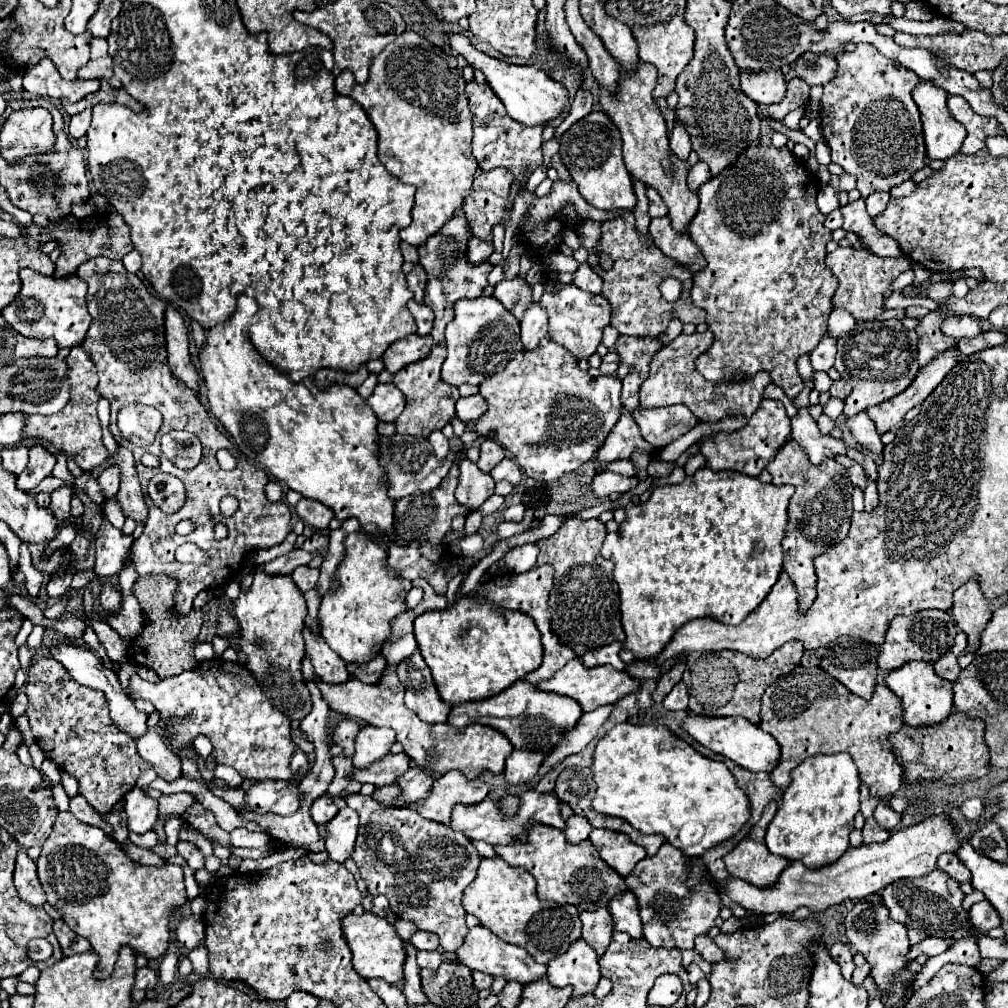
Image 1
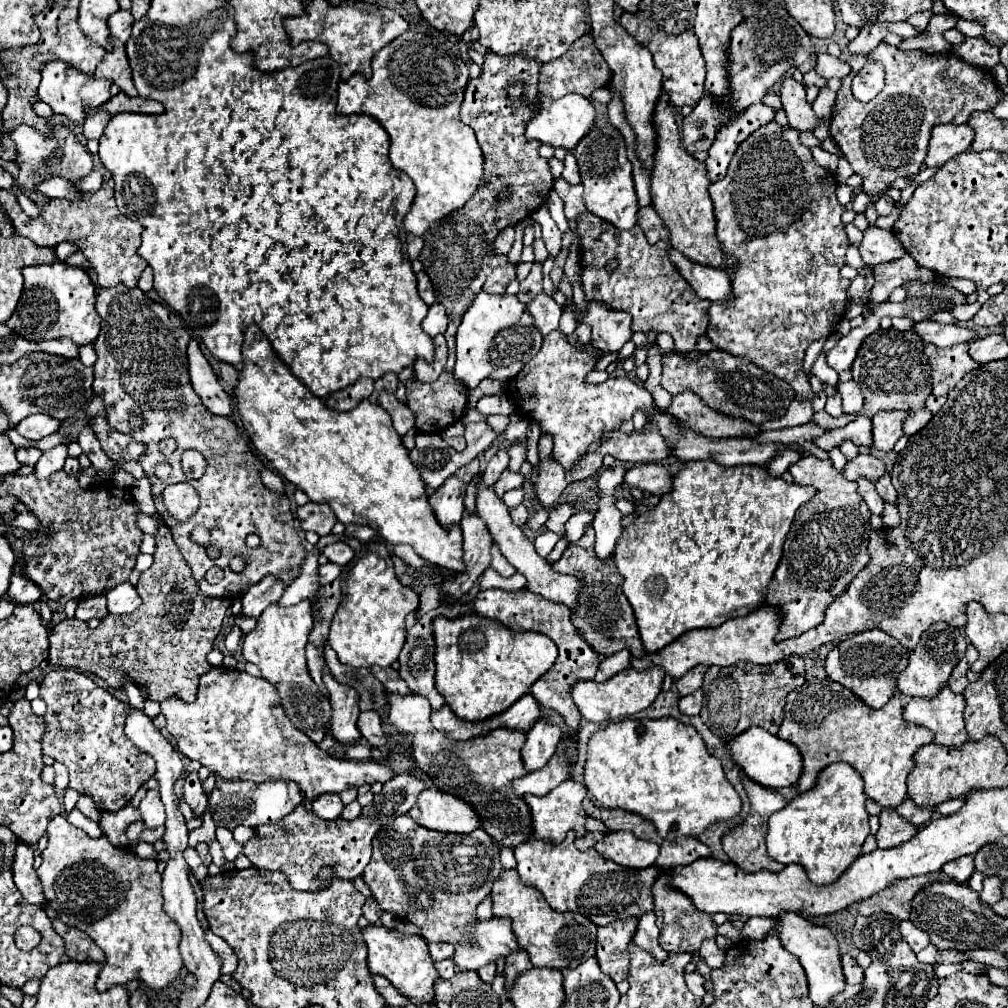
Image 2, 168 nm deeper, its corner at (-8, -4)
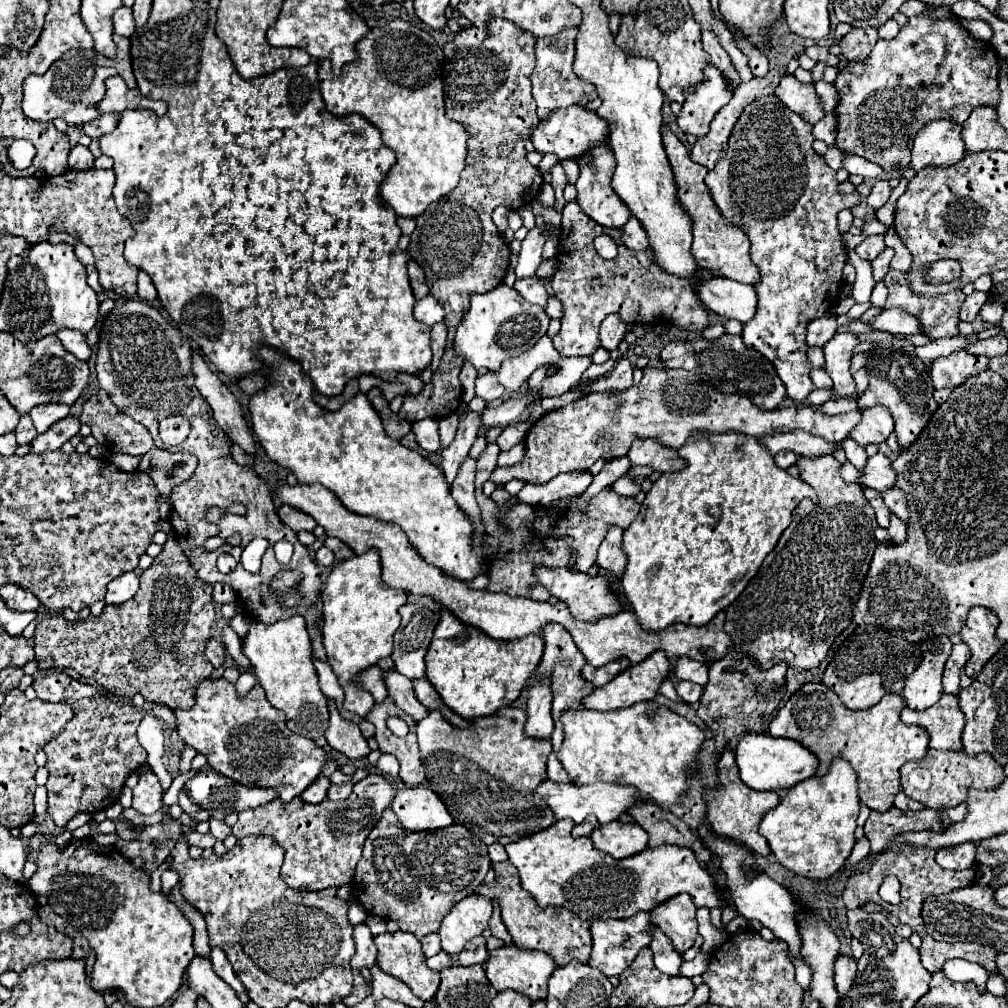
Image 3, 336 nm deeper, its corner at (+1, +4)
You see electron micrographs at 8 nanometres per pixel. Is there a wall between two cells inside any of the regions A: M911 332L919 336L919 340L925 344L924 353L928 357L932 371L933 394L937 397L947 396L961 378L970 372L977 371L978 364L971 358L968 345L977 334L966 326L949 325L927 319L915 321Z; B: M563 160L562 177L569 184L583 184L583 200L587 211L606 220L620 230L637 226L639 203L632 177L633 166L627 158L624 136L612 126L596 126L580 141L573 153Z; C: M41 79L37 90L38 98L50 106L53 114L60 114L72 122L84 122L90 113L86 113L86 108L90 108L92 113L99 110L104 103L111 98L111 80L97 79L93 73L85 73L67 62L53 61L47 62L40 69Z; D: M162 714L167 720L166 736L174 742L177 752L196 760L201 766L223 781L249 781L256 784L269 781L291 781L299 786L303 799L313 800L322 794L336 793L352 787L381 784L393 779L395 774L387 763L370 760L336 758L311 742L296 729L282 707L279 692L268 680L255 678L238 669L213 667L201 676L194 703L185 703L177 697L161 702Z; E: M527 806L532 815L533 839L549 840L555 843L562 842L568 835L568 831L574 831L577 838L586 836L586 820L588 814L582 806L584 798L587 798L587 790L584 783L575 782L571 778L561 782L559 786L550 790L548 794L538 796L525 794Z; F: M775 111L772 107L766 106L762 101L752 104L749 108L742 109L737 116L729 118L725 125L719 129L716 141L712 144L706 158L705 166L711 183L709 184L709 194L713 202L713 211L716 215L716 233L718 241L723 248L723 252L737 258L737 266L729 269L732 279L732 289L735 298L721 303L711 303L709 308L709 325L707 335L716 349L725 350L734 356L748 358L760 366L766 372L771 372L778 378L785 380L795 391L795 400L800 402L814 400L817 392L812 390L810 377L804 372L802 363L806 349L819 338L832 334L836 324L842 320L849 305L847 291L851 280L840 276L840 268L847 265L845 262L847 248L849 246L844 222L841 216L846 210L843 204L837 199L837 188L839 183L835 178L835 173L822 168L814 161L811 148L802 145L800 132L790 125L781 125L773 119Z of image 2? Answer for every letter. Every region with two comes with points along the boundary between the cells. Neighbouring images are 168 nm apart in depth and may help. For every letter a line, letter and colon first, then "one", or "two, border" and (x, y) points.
A: two, border (967, 344), (949, 347), (938, 347), (932, 343), (925, 345)
B: two, border (573, 152), (578, 167), (581, 182)
C: one
D: one
E: one
F: two, border (773, 119), (760, 125), (735, 150), (729, 161), (726, 174), (719, 180), (711, 183)

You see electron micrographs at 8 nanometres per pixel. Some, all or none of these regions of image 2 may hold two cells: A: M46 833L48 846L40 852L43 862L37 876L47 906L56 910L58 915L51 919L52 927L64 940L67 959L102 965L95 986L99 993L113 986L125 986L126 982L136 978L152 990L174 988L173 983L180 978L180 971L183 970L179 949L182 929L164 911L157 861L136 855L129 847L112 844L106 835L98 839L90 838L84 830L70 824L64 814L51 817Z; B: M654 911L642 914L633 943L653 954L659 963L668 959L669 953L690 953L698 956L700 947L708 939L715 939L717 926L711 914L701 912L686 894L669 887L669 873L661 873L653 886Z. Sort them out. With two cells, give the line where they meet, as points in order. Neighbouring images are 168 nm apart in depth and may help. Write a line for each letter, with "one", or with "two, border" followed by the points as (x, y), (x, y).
A: two, border (57, 916), (66, 924), (81, 929), (103, 951), (105, 960), (103, 965)
B: two, border (654, 911), (653, 914), (658, 928), (658, 943), (668, 953)

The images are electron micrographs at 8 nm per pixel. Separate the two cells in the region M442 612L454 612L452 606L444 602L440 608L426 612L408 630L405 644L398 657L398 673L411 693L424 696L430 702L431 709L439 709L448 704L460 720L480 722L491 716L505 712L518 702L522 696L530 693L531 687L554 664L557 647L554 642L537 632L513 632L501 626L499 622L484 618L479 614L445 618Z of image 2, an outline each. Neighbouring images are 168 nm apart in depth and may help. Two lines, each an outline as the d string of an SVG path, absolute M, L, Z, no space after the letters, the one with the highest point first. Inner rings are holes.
M444 602L441 603L440 608L436 608L430 612L426 612L424 616L420 616L418 621L408 630L405 644L402 646L402 651L398 657L398 662L400 662L400 668L398 668L398 673L400 677L408 688L410 688L411 693L415 695L424 696L430 702L431 709L439 709L445 700L438 689L435 687L435 641L434 641L434 629L433 620L437 616L441 616L442 612L454 612L452 606L448 606Z
M479 614L445 618L437 616L433 620L435 641L435 687L443 696L445 704L460 720L480 722L491 716L505 712L518 702L522 696L530 693L531 687L554 664L557 647L554 642L537 632L513 632L501 626L499 622L484 618Z

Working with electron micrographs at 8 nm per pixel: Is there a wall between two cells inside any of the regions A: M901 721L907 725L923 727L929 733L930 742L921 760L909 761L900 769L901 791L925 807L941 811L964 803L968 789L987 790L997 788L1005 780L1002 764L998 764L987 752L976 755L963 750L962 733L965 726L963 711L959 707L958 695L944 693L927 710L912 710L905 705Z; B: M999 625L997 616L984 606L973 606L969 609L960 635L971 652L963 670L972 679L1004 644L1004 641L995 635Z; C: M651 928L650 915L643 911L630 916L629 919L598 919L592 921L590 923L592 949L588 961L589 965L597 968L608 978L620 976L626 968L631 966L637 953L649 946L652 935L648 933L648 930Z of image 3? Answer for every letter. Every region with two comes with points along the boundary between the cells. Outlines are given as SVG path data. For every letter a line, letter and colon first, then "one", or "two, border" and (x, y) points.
A: two, border (929, 747), (943, 750), (962, 749)
B: one
C: one

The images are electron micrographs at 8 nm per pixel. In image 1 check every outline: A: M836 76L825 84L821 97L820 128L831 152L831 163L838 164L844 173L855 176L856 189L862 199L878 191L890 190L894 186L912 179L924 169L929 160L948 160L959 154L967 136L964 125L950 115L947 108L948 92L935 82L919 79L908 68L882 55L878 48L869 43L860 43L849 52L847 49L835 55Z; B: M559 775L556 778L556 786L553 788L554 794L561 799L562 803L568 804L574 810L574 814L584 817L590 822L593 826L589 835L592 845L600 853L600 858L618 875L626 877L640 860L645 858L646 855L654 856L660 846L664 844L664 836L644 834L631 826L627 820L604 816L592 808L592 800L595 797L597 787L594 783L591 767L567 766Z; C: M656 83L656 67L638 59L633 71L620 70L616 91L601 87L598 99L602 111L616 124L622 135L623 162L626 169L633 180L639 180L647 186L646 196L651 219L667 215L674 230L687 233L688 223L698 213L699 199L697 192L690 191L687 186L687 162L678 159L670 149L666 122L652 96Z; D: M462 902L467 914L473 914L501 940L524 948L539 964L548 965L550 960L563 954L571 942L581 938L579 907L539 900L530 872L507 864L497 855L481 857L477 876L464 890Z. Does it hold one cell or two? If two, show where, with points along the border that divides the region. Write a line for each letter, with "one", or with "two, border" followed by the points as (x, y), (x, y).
A: two, border (919, 79), (910, 94), (918, 108), (923, 142), (925, 144), (925, 154), (929, 159)
B: two, border (593, 828), (606, 826), (609, 829), (625, 833), (638, 843), (647, 854)
C: two, border (647, 187), (651, 186), (661, 197), (667, 207), (667, 214)
D: one

